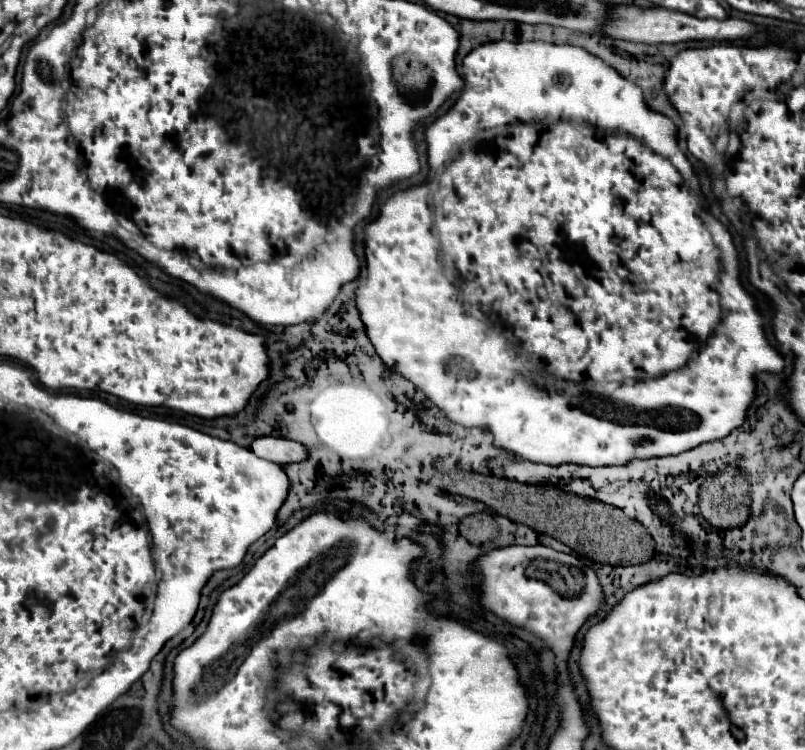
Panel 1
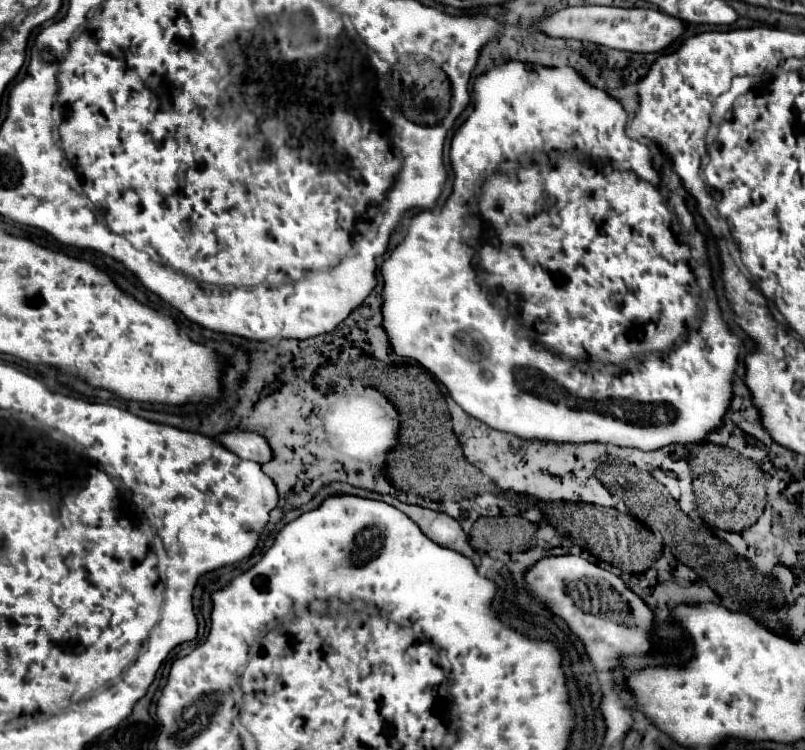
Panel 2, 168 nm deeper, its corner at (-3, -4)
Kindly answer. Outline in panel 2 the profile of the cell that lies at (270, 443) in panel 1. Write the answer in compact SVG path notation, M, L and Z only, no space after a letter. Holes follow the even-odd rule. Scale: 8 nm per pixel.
M232 431L216 437L224 447L236 453L242 459L250 459L256 463L268 463L274 457L274 451L266 437L250 431Z

